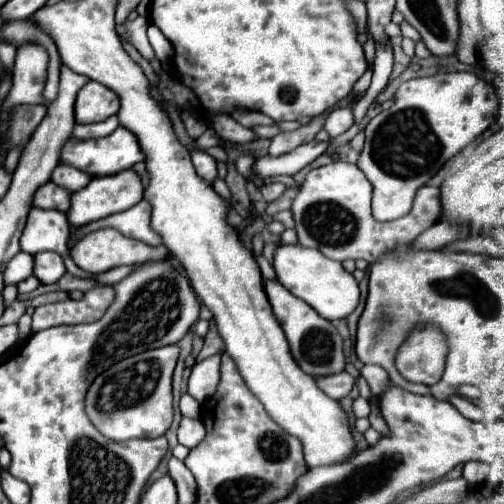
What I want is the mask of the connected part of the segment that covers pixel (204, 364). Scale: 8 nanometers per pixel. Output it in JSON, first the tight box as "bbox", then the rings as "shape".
{"bbox":[188,355,220,401],"shape":[[[212,355],[192,367],[192,375],[188,379],[188,393],[196,401],[204,401],[214,395],[220,381],[220,355]]]}

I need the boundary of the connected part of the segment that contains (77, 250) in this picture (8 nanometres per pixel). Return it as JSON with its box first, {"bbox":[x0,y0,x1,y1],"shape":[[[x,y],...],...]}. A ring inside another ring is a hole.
{"bbox":[70,227,166,273],"shape":[[[104,227],[104,229],[98,229],[98,231],[92,231],[92,233],[84,235],[70,249],[72,261],[82,271],[88,271],[88,273],[104,273],[104,271],[110,271],[110,269],[120,267],[120,265],[134,265],[134,263],[144,263],[148,259],[162,259],[164,255],[166,255],[164,247],[148,247],[146,243],[130,239],[130,237],[122,235],[120,231],[116,231],[112,227]]]}

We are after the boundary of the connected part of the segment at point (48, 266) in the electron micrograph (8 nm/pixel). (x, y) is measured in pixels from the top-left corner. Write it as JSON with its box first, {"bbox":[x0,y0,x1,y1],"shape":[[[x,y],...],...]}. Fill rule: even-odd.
{"bbox":[32,251,66,283],"shape":[[[42,251],[34,255],[34,271],[32,275],[40,283],[56,283],[66,273],[62,257],[52,251]]]}

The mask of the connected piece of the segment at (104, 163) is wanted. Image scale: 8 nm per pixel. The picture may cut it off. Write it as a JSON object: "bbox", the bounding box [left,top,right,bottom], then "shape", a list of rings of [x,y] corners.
{"bbox":[60,127,144,177],"shape":[[[118,127],[110,137],[102,137],[102,139],[88,139],[88,141],[76,141],[76,139],[68,139],[60,161],[70,163],[86,173],[92,173],[96,177],[104,177],[104,175],[114,175],[118,171],[130,169],[132,165],[144,161],[144,153],[140,149],[138,139],[134,137],[134,133],[130,133],[126,127]]]}

